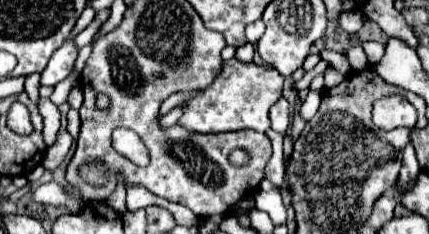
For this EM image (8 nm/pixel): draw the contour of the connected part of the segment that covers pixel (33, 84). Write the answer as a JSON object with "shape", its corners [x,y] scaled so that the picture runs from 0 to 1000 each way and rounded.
{"shape":[[[91,312],[72,316],[61,333],[56,359],[56,389],[63,393],[72,432],[79,436],[84,449],[89,444],[93,415],[91,410],[93,329],[96,316]]]}

